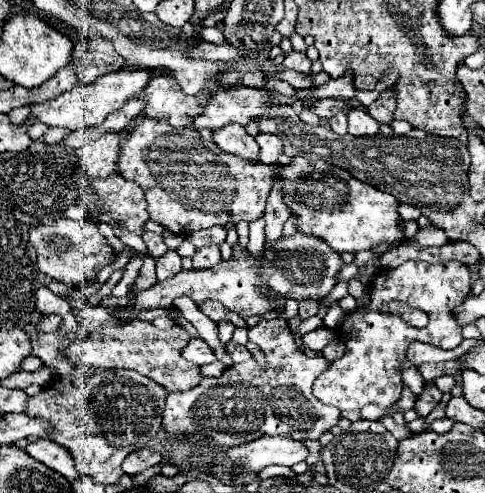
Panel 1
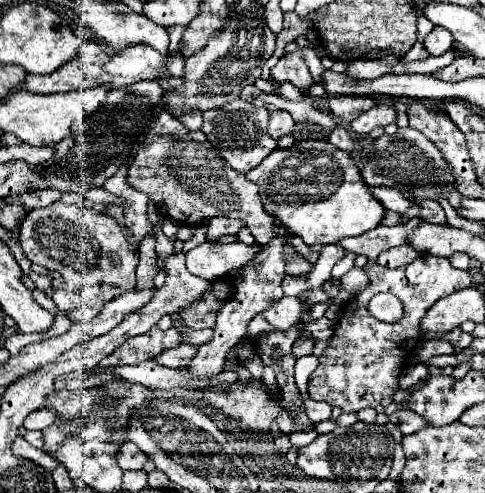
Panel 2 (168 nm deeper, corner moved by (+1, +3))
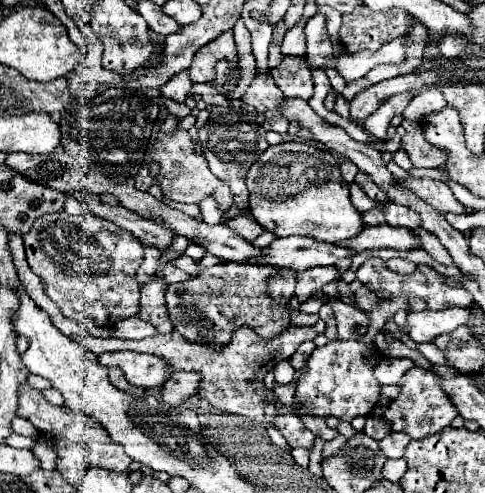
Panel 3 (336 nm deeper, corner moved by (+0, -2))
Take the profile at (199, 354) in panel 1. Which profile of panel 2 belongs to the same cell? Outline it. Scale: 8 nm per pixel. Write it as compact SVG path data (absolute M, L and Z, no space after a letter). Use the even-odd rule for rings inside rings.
M185 342L173 350L165 350L161 354L161 358L157 358L155 362L169 366L169 368L179 368L179 366L187 366L197 354L197 346L187 346Z

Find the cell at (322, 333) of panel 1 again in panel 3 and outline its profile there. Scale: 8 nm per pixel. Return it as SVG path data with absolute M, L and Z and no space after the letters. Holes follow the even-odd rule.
M284 359L274 367L274 385L288 385L294 379L294 367L290 365L290 359Z

